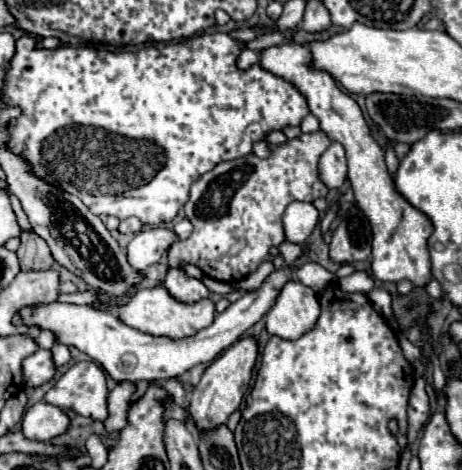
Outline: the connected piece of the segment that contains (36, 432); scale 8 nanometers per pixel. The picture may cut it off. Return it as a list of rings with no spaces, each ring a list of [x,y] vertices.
[[[46,401],[34,403],[22,419],[22,433],[32,441],[52,441],[54,437],[66,433],[68,427],[70,417],[60,407]]]

